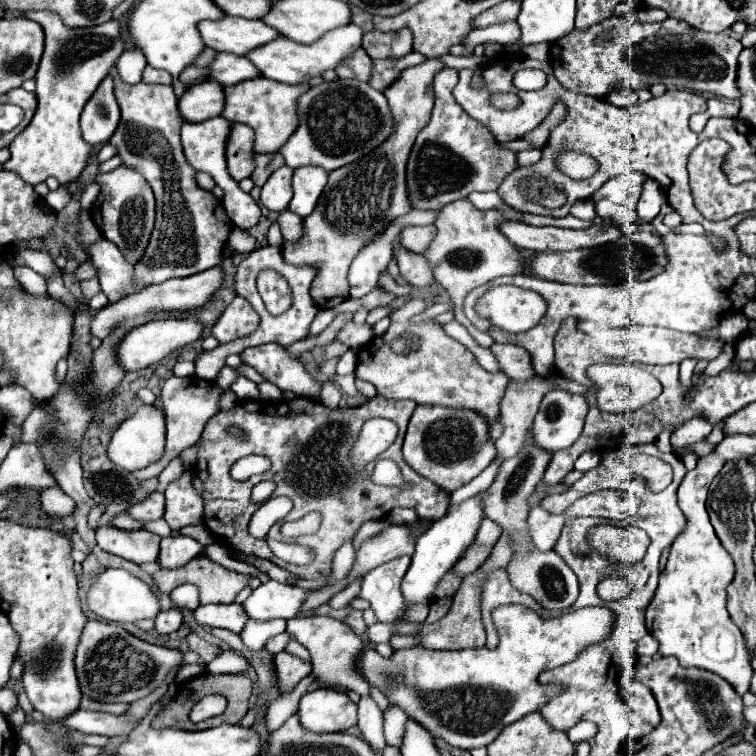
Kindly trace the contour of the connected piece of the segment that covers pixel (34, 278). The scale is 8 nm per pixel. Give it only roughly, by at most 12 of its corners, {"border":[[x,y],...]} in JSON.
{"border":[[15,267],[21,287],[33,296],[46,296],[44,277],[29,267]]}

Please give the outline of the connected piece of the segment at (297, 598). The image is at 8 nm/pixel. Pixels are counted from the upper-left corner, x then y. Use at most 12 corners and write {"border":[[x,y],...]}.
{"border":[[267,581],[243,607],[255,621],[293,619],[311,589]]}

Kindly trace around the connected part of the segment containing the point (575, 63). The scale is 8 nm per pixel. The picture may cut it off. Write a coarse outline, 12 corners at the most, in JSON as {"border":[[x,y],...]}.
{"border":[[609,17],[553,43],[581,95],[655,83],[739,99],[741,41]]}

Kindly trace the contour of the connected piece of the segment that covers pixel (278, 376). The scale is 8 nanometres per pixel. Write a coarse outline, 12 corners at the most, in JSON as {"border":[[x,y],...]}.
{"border":[[286,348],[245,349],[241,361],[281,391],[319,399],[321,383]]}

